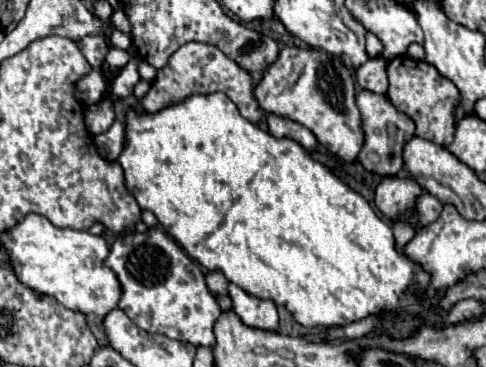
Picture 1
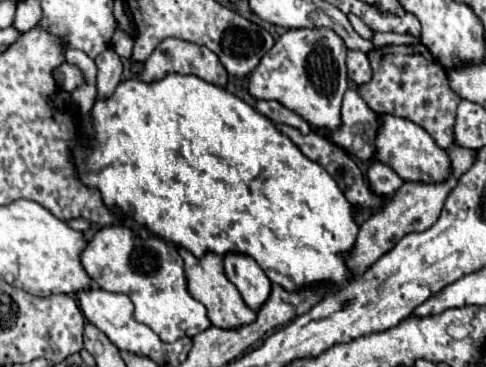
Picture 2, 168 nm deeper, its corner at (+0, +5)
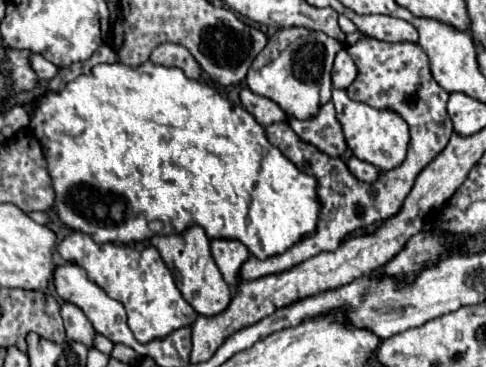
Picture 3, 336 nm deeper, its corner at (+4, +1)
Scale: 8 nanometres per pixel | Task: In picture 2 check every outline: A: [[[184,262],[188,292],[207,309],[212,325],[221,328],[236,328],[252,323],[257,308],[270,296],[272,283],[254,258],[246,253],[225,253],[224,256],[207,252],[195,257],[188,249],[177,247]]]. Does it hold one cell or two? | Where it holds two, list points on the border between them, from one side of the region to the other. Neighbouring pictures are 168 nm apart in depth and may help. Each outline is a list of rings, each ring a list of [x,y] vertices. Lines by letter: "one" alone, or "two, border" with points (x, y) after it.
A: two, border (223, 256), (222, 263), (225, 275), (239, 292), (241, 298), (254, 311)

